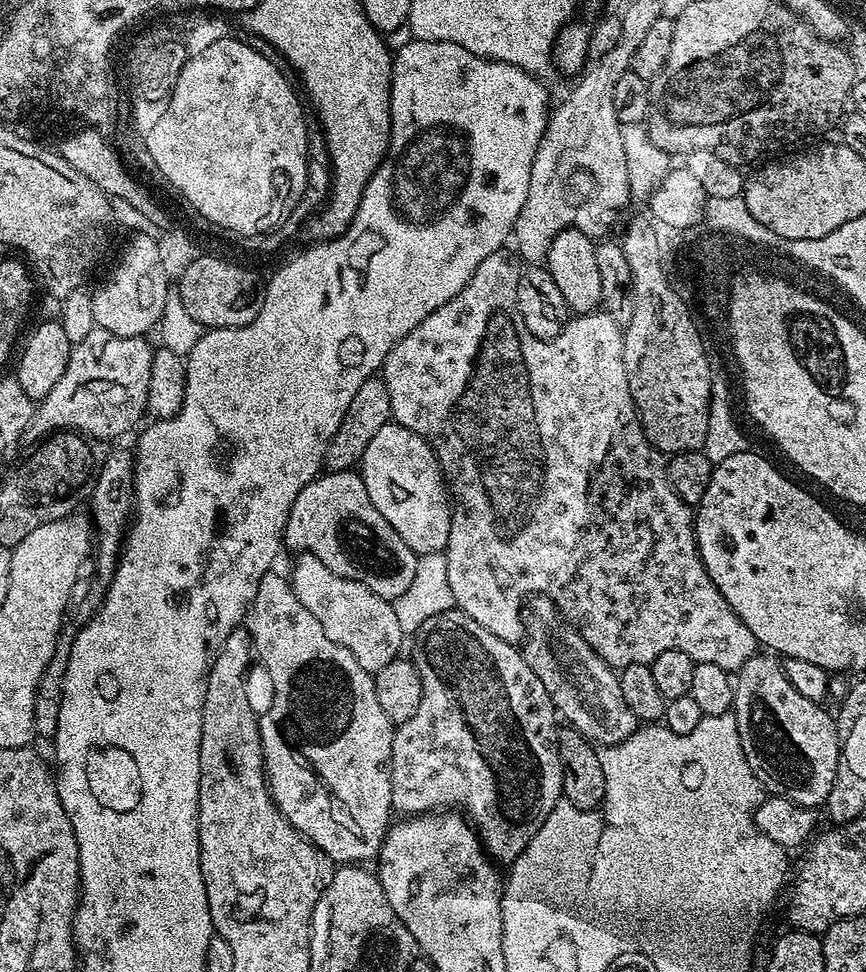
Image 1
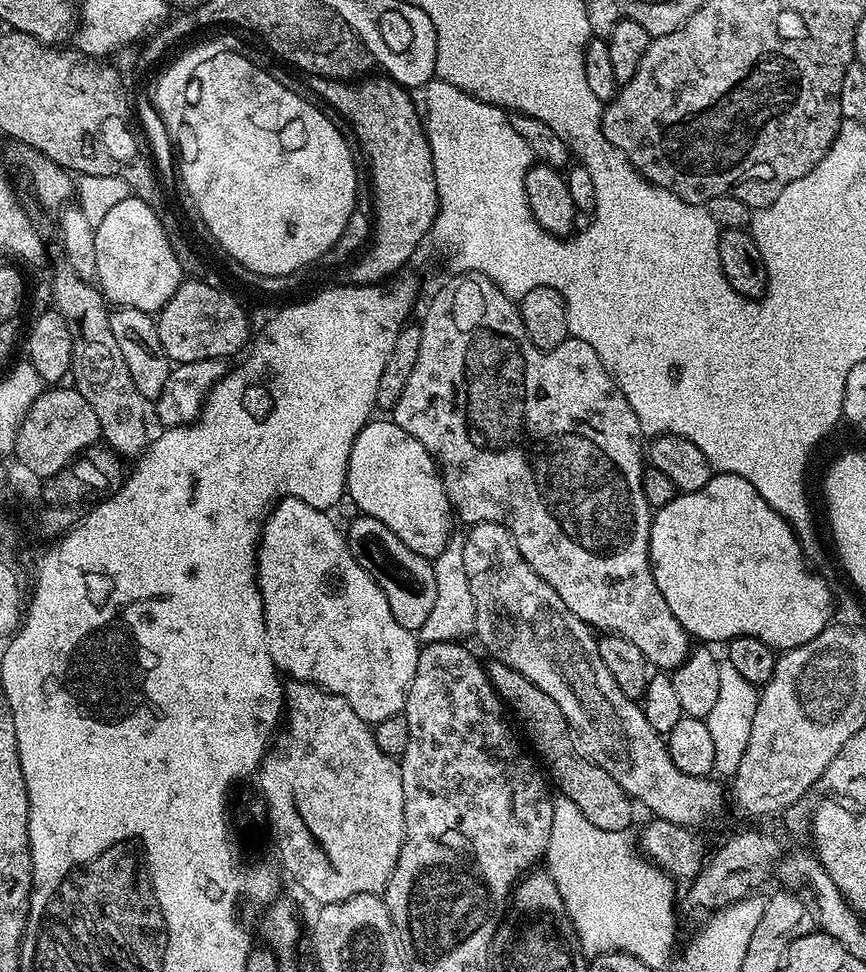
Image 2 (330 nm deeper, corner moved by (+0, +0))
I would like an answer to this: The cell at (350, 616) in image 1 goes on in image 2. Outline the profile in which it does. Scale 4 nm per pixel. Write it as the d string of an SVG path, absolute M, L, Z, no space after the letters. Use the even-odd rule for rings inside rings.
M286 496L272 505L270 515L263 521L256 549L256 582L260 586L264 603L266 646L270 650L270 658L285 677L301 680L307 684L317 684L325 692L333 692L346 702L350 702L350 706L354 709L354 714L358 714L358 718L362 718L367 724L374 726L386 718L399 716L403 713L404 703L410 690L410 682L414 682L414 670L418 670L418 654L421 645L418 643L417 633L406 630L402 626L398 626L398 622L394 622L394 614L390 610L390 602L386 602L386 594L378 586L378 582L374 582L374 578L370 578L370 574L366 574L366 570L362 570L362 566L358 566L354 554L350 554L348 549L345 533L341 529L339 532L335 522L328 516L331 515L327 511L314 506L306 506L306 502Z

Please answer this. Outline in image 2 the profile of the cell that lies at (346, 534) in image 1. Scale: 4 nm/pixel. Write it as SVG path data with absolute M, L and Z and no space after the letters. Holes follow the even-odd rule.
M360 514L349 528L346 528L346 539L350 554L378 582L378 586L386 594L386 602L390 602L390 610L394 614L394 622L406 630L419 633L422 622L430 615L434 607L435 583L432 560L420 556L410 546L406 546L382 522Z

